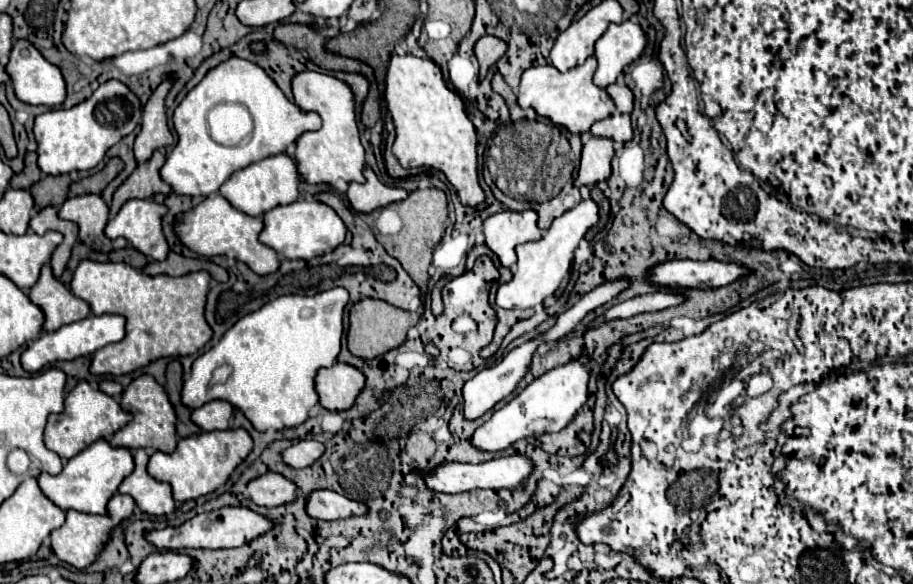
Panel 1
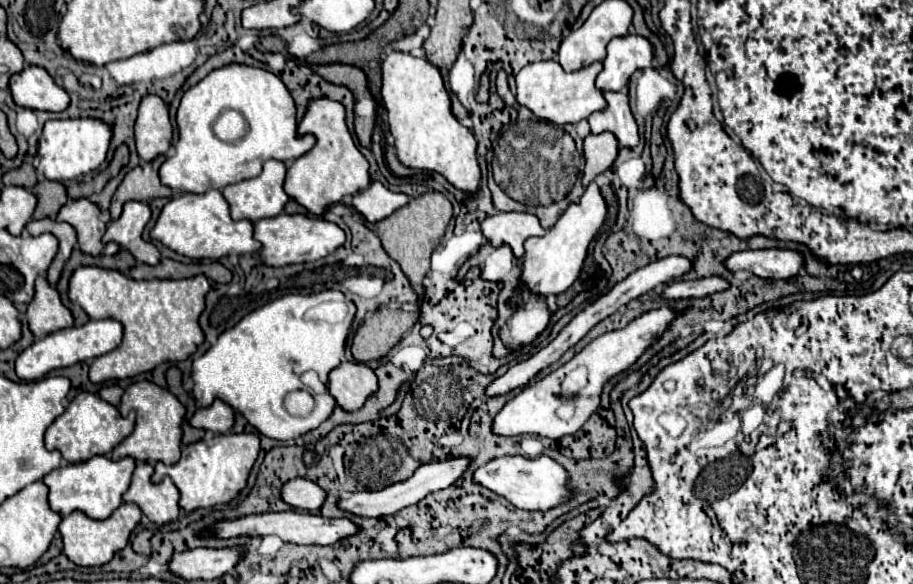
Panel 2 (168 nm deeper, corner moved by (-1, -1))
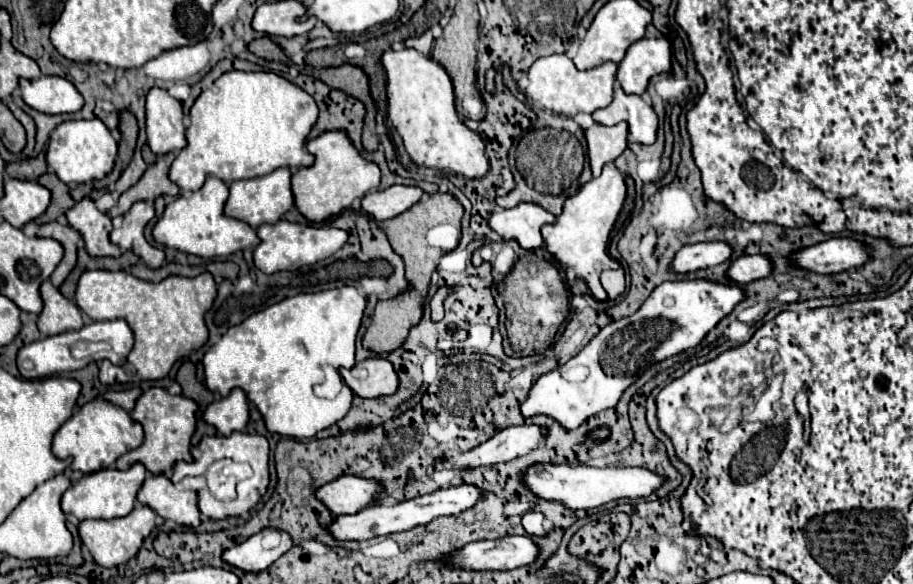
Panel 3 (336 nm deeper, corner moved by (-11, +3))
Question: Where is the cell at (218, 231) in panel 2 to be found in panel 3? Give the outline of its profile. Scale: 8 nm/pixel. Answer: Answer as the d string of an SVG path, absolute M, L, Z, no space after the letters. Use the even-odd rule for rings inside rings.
M209 176L201 190L191 192L189 196L179 196L171 204L165 206L163 216L153 226L155 242L181 250L185 254L201 256L201 258L215 258L227 256L237 250L245 250L249 246L259 244L259 238L251 226L241 220L227 218L223 214L223 206L227 202L229 188L215 176Z

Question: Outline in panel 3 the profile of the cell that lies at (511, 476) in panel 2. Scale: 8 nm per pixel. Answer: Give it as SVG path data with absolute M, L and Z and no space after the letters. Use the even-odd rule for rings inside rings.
M537 464L525 474L525 484L533 494L545 500L561 502L571 510L597 508L621 498L647 498L665 484L665 476L647 468L593 468L593 466L553 466Z

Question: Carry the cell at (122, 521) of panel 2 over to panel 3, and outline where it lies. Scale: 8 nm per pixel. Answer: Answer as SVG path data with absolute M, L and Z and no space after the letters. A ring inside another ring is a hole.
M137 504L133 508L133 512L123 516L123 518L113 518L113 520L83 520L81 526L79 526L79 536L81 536L83 544L87 546L87 550L91 552L91 556L95 558L95 562L99 566L113 568L113 566L125 564L129 558L133 558L139 552L143 540L155 528L155 516L157 514L151 508Z

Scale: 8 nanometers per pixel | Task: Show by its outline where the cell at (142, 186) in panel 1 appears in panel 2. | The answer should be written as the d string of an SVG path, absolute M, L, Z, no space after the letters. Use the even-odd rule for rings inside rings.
M157 158L153 162L141 164L133 170L127 172L127 176L123 178L121 186L117 188L113 202L111 202L111 218L117 220L121 216L123 204L129 200L139 200L139 202L149 202L153 198L171 198L171 190L167 186L163 186L159 182L159 174L157 168L163 162L163 158Z

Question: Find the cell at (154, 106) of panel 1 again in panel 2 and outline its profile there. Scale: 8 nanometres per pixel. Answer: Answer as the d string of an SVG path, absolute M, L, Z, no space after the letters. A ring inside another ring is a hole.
M145 96L139 106L139 118L135 124L135 144L141 160L151 162L159 154L165 154L173 140L173 128L169 122L167 104L159 96Z

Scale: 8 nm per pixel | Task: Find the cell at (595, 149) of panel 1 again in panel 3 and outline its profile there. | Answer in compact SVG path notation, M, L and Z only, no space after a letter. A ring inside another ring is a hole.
M619 122L615 126L593 124L585 130L587 156L593 170L593 176L601 174L601 168L607 162L613 162L627 146L627 124Z

